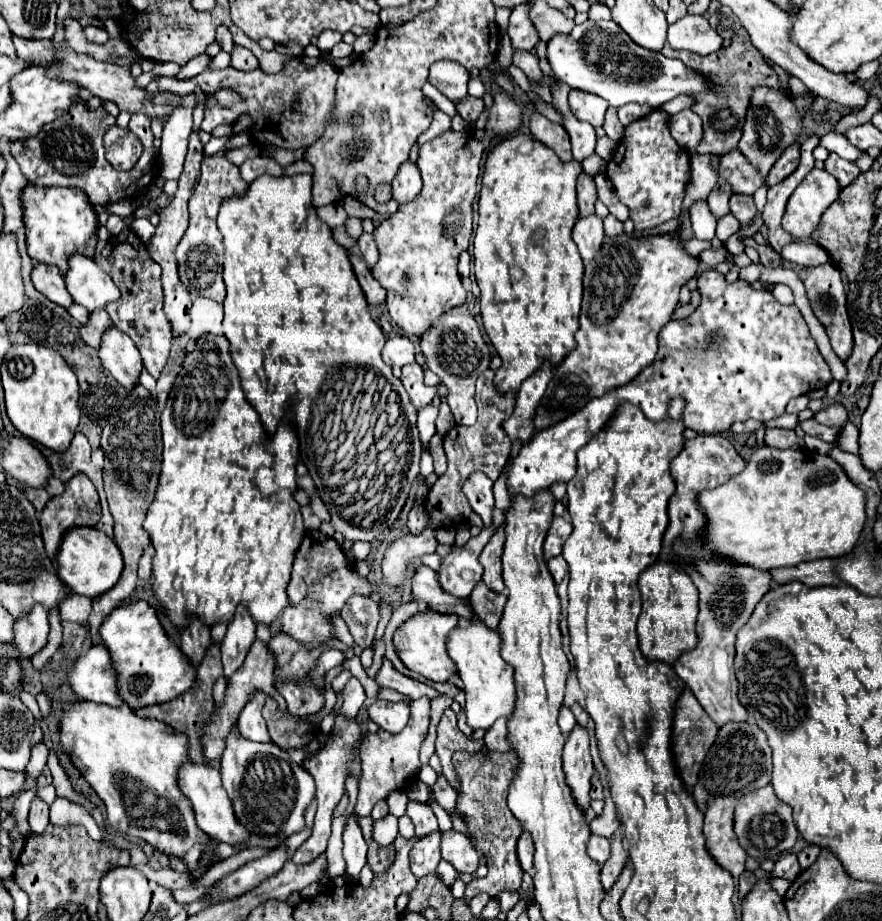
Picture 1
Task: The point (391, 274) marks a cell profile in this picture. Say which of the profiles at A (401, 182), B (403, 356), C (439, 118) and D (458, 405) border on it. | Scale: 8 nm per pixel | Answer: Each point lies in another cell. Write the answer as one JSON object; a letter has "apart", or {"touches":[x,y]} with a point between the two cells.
{"A":{"touches":[421,187]},"B":{"touches":[405,335]},"C":{"touches":[434,136]},"D":{"touches":[438,319]}}

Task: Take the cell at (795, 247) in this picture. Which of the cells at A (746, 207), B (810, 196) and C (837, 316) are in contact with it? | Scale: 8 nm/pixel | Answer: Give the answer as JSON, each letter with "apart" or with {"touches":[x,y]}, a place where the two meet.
{"A":"apart","B":{"touches":[801,239]},"C":{"touches":[805,266]}}

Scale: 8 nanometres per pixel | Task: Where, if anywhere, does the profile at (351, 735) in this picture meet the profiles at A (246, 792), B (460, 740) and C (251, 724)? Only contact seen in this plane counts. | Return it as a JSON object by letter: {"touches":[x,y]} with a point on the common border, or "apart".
{"A":{"touches":[313,780]},"B":"apart","C":"apart"}

